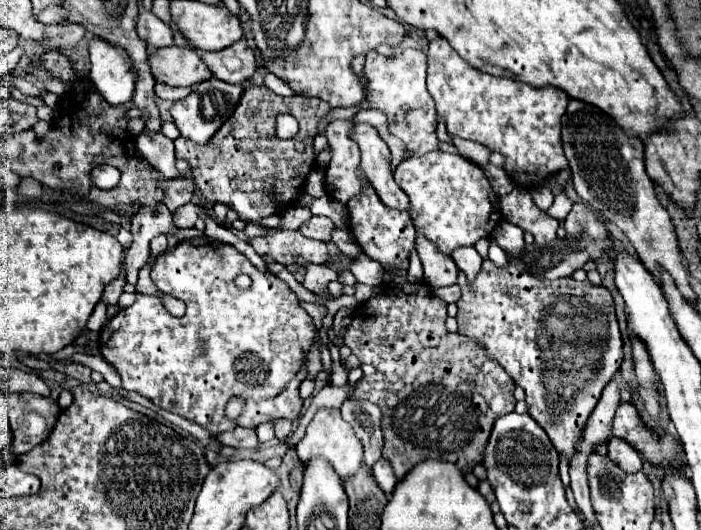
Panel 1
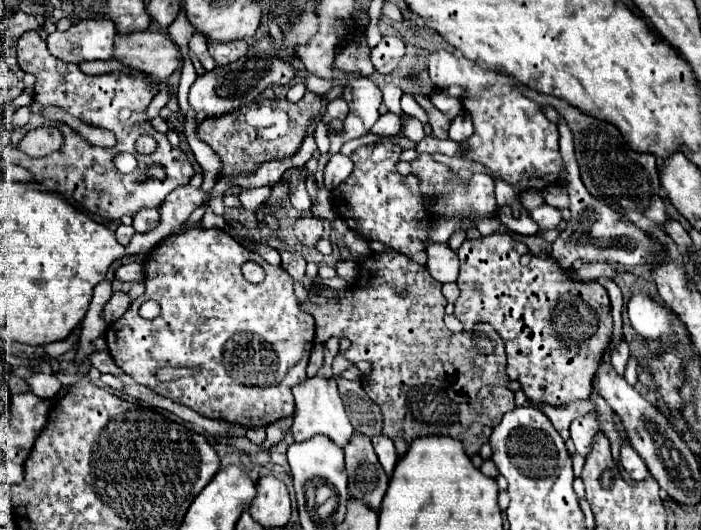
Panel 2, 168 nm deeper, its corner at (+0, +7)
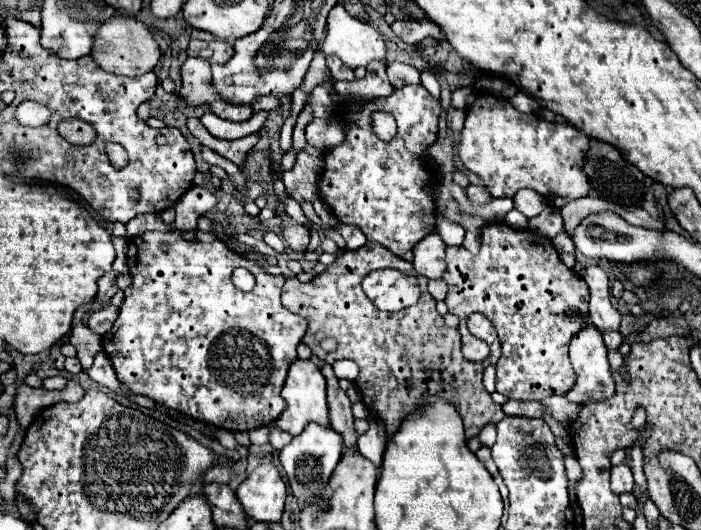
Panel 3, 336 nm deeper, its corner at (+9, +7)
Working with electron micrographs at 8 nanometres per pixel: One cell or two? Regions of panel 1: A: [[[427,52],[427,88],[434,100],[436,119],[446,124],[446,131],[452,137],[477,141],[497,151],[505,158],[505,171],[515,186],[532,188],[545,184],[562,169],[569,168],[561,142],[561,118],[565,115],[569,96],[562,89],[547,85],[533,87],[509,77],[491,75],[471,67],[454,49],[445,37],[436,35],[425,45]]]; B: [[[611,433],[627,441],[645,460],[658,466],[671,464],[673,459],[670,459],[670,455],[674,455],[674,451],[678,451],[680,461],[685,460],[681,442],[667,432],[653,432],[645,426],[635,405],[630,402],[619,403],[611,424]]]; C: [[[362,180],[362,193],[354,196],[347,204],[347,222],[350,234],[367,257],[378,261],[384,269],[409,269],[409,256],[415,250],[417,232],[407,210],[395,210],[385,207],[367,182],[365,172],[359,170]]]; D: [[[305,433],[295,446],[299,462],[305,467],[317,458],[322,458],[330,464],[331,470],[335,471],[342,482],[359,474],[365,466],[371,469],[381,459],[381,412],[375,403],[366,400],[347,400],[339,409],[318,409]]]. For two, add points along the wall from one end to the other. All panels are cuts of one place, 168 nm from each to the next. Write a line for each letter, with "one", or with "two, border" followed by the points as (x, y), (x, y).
A: one
B: one
C: one
D: two, border (340, 408), (341, 416), (361, 440), (365, 465)

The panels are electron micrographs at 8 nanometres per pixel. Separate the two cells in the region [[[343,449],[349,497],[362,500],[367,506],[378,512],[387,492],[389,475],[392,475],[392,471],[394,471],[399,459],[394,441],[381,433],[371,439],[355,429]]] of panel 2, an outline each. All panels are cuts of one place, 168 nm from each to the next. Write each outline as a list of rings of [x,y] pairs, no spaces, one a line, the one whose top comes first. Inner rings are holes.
[[[355,429],[343,449],[349,497],[362,500],[378,512],[387,492],[389,475],[380,465],[371,438]]]
[[[383,434],[372,437],[372,447],[378,455],[380,465],[387,472],[387,475],[392,475],[392,471],[398,462],[399,456],[394,446],[394,441]]]

